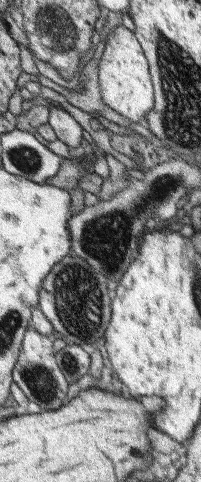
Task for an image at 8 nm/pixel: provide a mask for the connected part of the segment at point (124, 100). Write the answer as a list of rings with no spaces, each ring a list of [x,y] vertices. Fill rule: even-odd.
[[[124,25],[114,28],[107,38],[99,70],[99,83],[105,105],[131,121],[146,123],[148,116],[156,108],[156,84],[152,75],[152,63],[136,31]]]

